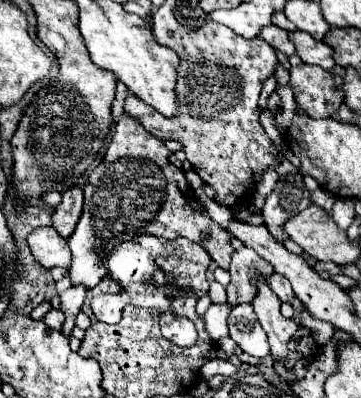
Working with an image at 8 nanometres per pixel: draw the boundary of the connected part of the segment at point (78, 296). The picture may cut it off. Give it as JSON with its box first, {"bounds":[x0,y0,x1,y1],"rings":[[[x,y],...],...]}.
{"bounds":[60,285,86,337],"rings":[[[82,285],[72,287],[72,289],[68,289],[66,293],[60,295],[60,299],[62,299],[60,309],[62,309],[64,315],[66,315],[66,321],[64,321],[64,329],[62,329],[62,333],[64,333],[66,337],[72,337],[74,321],[76,321],[76,315],[80,313],[80,307],[82,307],[82,303],[84,303],[84,297],[86,297],[86,289],[84,289]]]}

